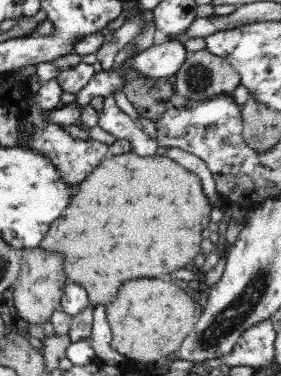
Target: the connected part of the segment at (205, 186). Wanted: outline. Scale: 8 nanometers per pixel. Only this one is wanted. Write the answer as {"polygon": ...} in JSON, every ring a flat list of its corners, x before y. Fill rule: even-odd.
{"polygon":[[176,146,166,148,166,156,178,162,184,168,194,172,202,180,202,189,204,193,210,198,212,206,223,207,220,200,217,200,216,184,211,170,208,168,206,162,196,154,186,152]]}

